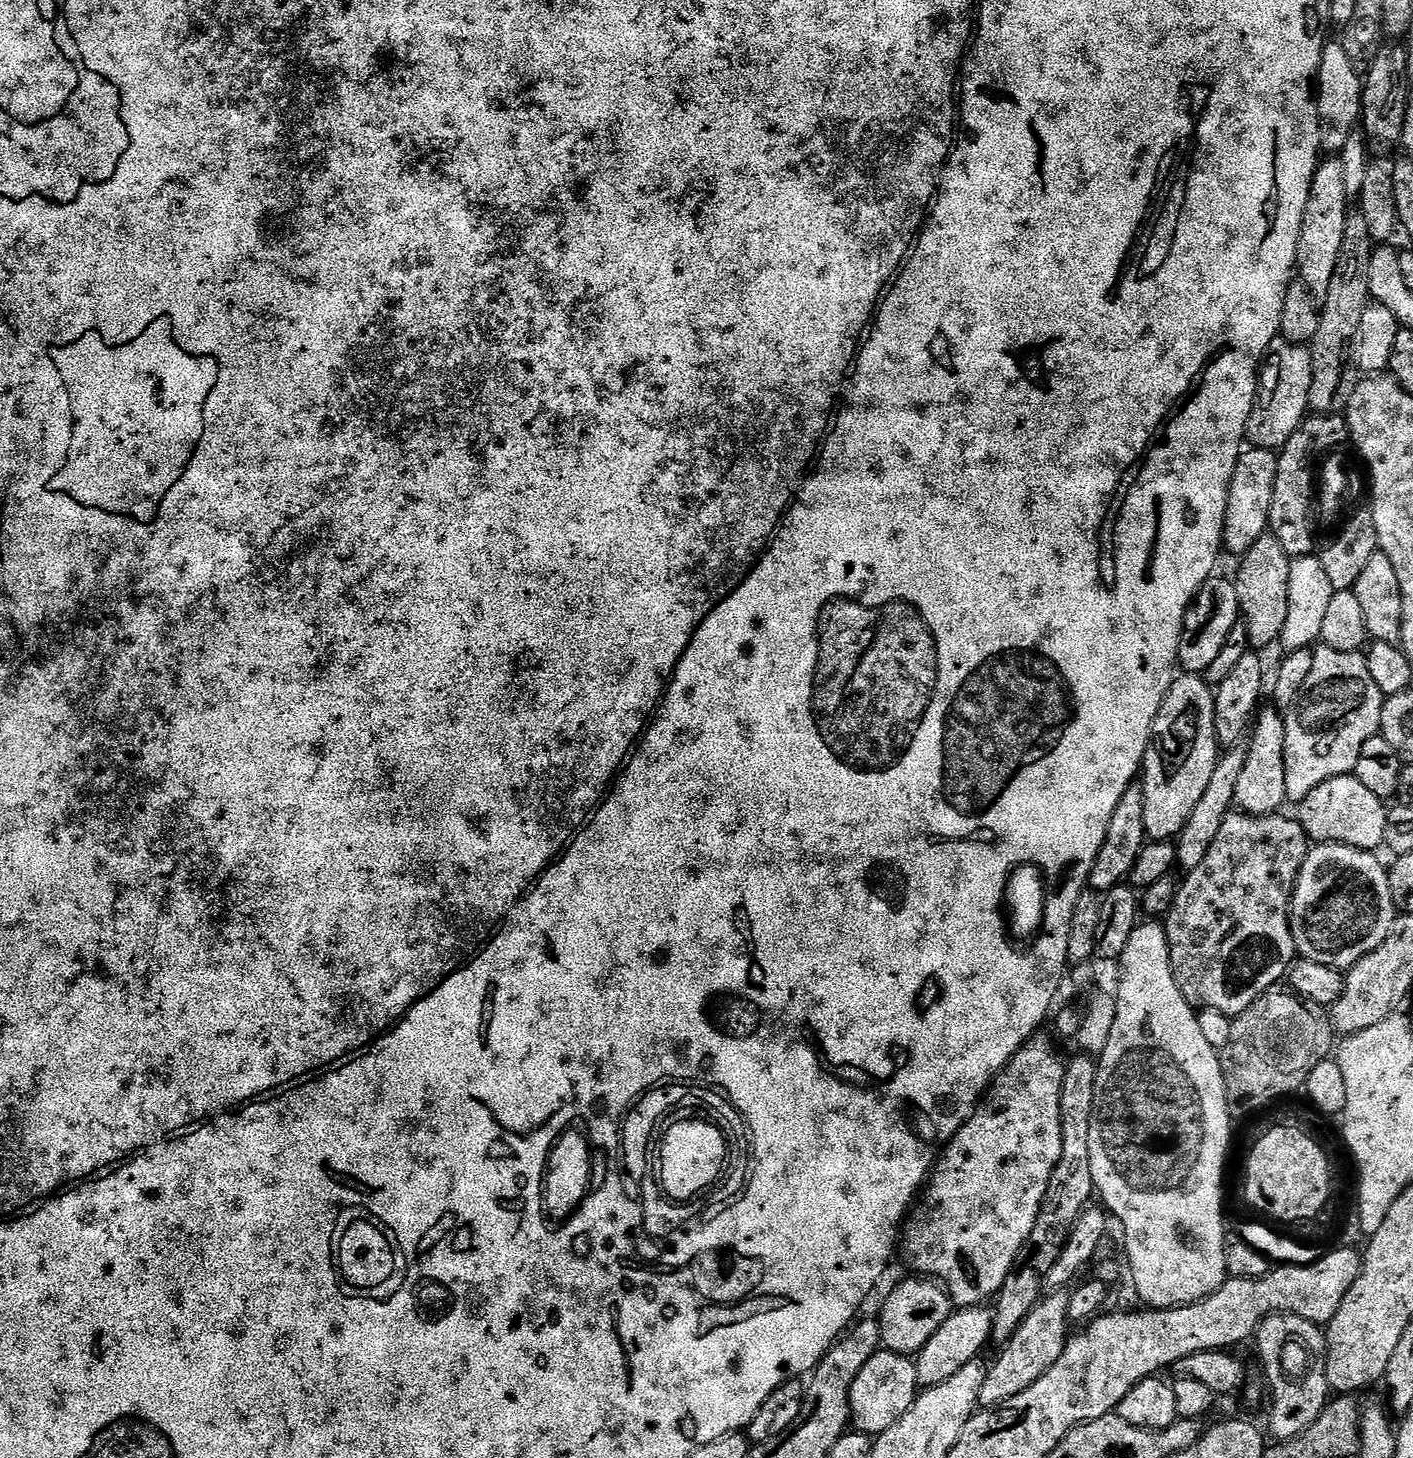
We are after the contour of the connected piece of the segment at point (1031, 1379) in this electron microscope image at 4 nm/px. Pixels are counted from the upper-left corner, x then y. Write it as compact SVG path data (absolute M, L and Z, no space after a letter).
M1056 1290L1045 1295L1039 1306L1022 1322L1022 1326L1012 1335L1012 1341L1003 1345L1000 1357L991 1361L986 1382L980 1391L979 1407L984 1410L995 1410L1010 1398L1022 1394L1022 1390L1030 1390L1058 1358L1062 1358L1062 1350L1066 1350L1070 1339L1068 1332L1068 1316L1070 1320L1070 1296L1067 1291Z

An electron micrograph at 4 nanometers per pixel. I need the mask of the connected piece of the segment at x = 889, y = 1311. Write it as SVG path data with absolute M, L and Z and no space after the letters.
M919 1274L909 1275L909 1280L904 1280L888 1297L884 1300L884 1305L880 1308L878 1319L880 1321L880 1342L887 1351L894 1354L902 1354L903 1356L911 1356L915 1358L922 1350L922 1346L926 1346L926 1342L930 1342L930 1337L942 1327L946 1318L950 1318L954 1311L952 1296L947 1288L940 1283L939 1280L925 1278Z

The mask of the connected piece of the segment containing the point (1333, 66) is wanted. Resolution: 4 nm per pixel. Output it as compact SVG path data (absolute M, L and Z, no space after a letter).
M1325 43L1320 59L1320 71L1314 81L1314 99L1320 115L1320 147L1325 153L1339 154L1346 146L1346 138L1357 131L1361 123L1360 107L1364 101L1361 69L1346 54L1343 43Z

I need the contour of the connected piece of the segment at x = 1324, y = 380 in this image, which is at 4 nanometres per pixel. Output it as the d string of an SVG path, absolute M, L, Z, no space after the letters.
M1358 210L1349 211L1346 230L1342 230L1342 250L1338 250L1334 278L1330 278L1330 290L1326 290L1322 298L1318 334L1314 334L1310 345L1312 381L1308 407L1313 413L1347 413L1350 394L1354 394L1360 385L1362 373L1358 362L1358 326L1362 326L1362 314L1366 314L1372 300L1370 258L1373 247L1374 241L1370 229L1366 227L1366 218Z

